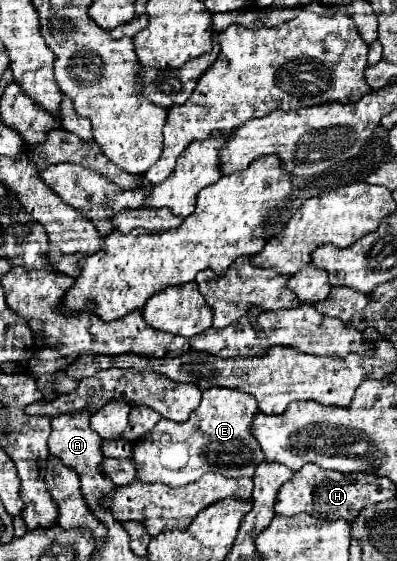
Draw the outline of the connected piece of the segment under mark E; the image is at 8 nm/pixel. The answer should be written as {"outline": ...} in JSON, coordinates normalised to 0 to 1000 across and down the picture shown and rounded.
{"outline":[[[529,692],[509,699],[509,717],[504,724],[479,738],[479,745],[458,756],[433,752],[433,749],[403,749],[383,766],[368,770],[353,784],[338,788],[332,799],[332,824],[343,827],[348,852],[358,859],[408,859],[423,866],[469,866],[474,859],[494,859],[509,852],[519,841],[559,845],[574,852],[610,852],[610,848],[635,848],[645,831],[665,824],[665,809],[635,781],[630,756],[635,745],[650,731],[645,713],[630,702],[599,699],[599,695],[574,695],[574,692]]]}

